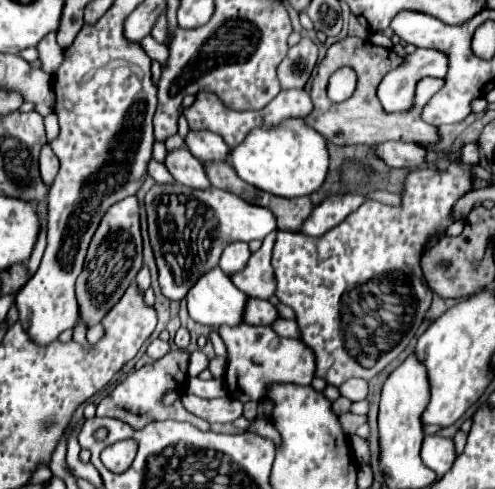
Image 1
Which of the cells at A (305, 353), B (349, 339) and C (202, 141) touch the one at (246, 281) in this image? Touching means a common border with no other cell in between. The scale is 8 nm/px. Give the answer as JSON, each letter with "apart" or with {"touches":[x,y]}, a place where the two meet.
{"A":"apart","B":{"touches":[271,264]},"C":"apart"}

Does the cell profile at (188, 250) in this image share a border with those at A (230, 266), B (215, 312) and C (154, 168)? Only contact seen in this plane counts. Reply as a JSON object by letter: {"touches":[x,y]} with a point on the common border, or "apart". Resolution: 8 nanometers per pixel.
{"A":{"touches":[227,246]},"B":{"touches":[199,278]},"C":{"touches":[165,183]}}

